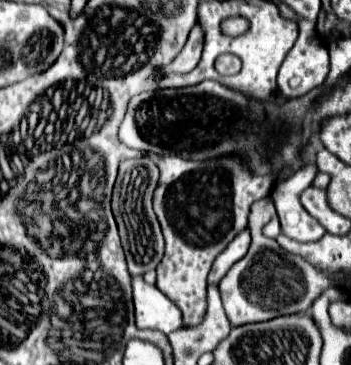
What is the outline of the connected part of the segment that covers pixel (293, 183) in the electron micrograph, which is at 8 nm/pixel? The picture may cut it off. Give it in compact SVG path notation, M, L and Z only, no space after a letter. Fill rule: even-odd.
M309 159L307 165L295 171L289 179L281 181L271 193L281 221L281 233L301 243L317 241L325 235L325 229L309 213L305 213L303 205L299 203L299 195L311 185L311 175L315 177L316 174L315 159Z

